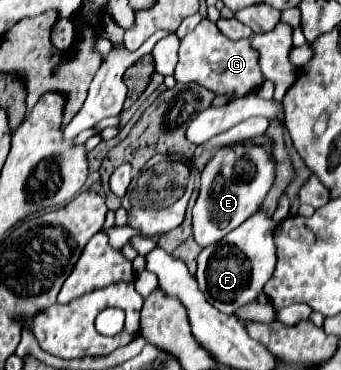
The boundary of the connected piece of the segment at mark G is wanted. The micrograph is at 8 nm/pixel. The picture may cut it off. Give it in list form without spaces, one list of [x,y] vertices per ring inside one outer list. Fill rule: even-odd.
[[[202,19],[198,27],[186,35],[178,49],[178,65],[174,71],[176,83],[196,83],[208,91],[212,91],[216,97],[226,95],[230,101],[236,97],[250,95],[262,87],[266,81],[260,65],[258,65],[258,51],[252,47],[250,39],[238,39],[232,41],[224,35],[220,35],[220,29],[216,23]]]

